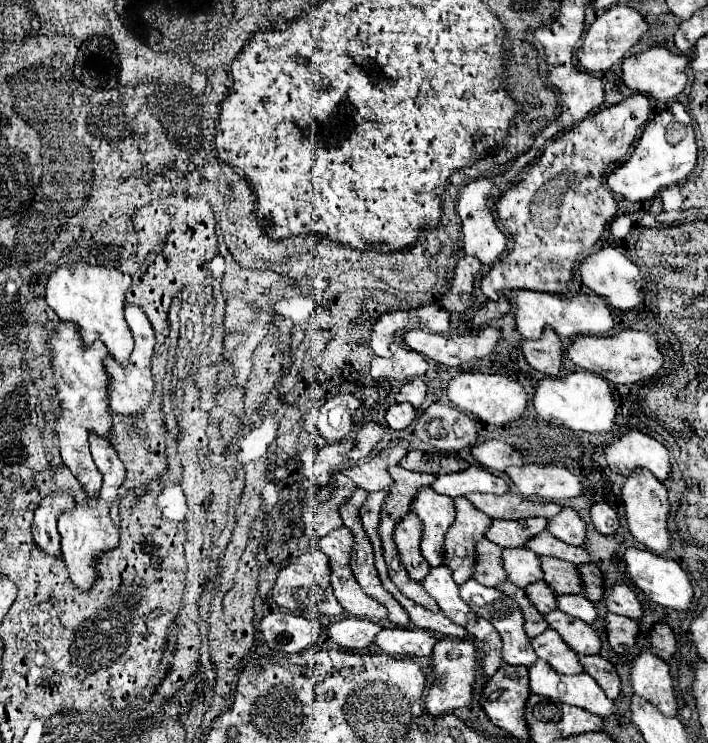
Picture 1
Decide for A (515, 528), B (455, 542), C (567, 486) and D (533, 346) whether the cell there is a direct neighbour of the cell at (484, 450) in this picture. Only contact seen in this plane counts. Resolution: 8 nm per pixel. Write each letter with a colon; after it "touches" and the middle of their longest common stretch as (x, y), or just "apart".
A: apart
B: apart
C: touches (513, 466)
D: apart

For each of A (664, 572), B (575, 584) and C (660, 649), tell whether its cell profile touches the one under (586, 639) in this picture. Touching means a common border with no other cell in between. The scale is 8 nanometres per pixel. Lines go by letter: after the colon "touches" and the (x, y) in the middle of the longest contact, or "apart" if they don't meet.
A: apart
B: apart
C: apart

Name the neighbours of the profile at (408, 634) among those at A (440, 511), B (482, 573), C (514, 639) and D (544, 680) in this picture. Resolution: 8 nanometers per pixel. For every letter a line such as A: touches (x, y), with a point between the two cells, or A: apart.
A: apart
B: apart
C: apart
D: apart

